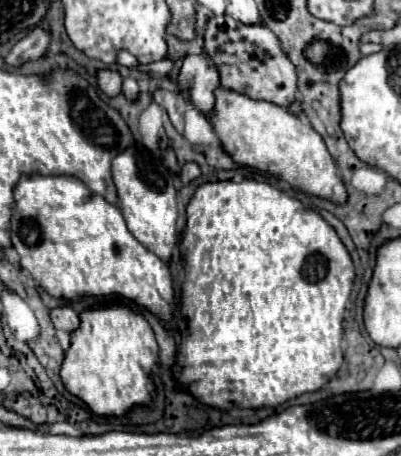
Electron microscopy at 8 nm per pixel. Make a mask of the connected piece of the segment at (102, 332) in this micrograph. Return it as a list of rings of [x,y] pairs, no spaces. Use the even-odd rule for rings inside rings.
[[[113,302],[79,312],[79,320],[79,328],[71,332],[71,346],[65,350],[61,366],[61,378],[65,388],[71,394],[79,396],[99,416],[123,416],[133,404],[151,404],[153,384],[149,372],[159,356],[159,348],[145,316],[131,306]]]

